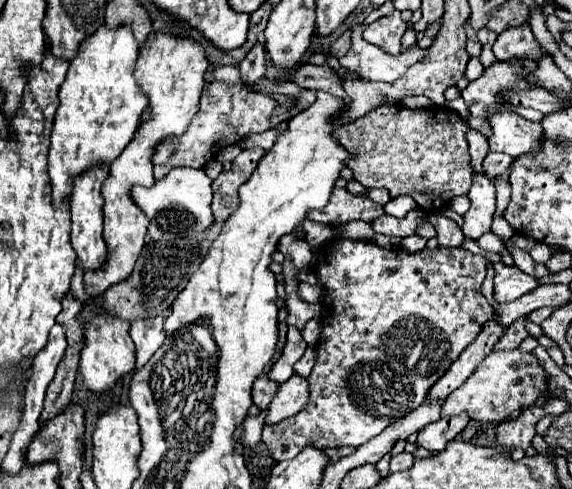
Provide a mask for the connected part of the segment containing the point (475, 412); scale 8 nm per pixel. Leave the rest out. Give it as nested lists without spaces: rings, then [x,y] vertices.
[[[519,349],[497,351],[487,355],[487,359],[479,363],[473,375],[445,399],[441,407],[441,417],[453,417],[465,411],[473,421],[501,423],[509,417],[511,411],[535,405],[541,395],[547,395],[547,375],[537,363],[535,355],[521,353]]]

